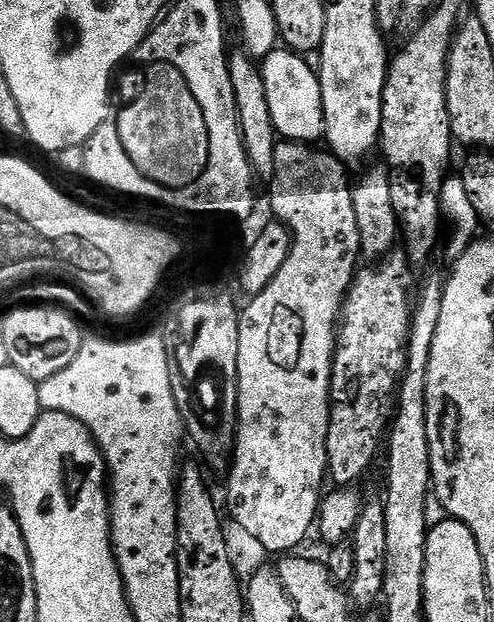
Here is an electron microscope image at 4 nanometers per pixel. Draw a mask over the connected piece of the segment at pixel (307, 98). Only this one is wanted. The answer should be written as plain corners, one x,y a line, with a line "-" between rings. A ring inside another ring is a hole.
276,48
261,62
265,94
268,97
275,131
282,139
288,141
315,142
323,135
325,96
320,90
318,73
306,62
304,57
290,54
283,48

